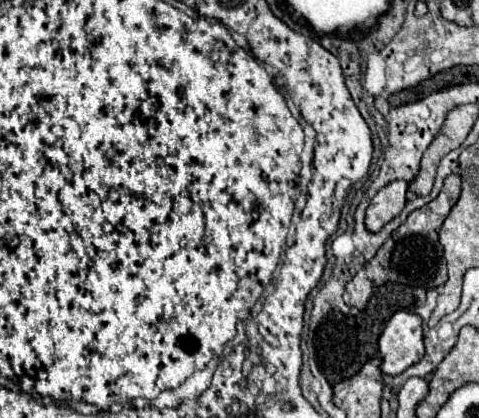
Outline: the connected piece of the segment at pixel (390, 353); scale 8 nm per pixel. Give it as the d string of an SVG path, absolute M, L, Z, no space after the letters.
M395 311L379 335L379 353L383 357L381 371L399 375L409 365L423 357L423 331L421 317L409 311Z

